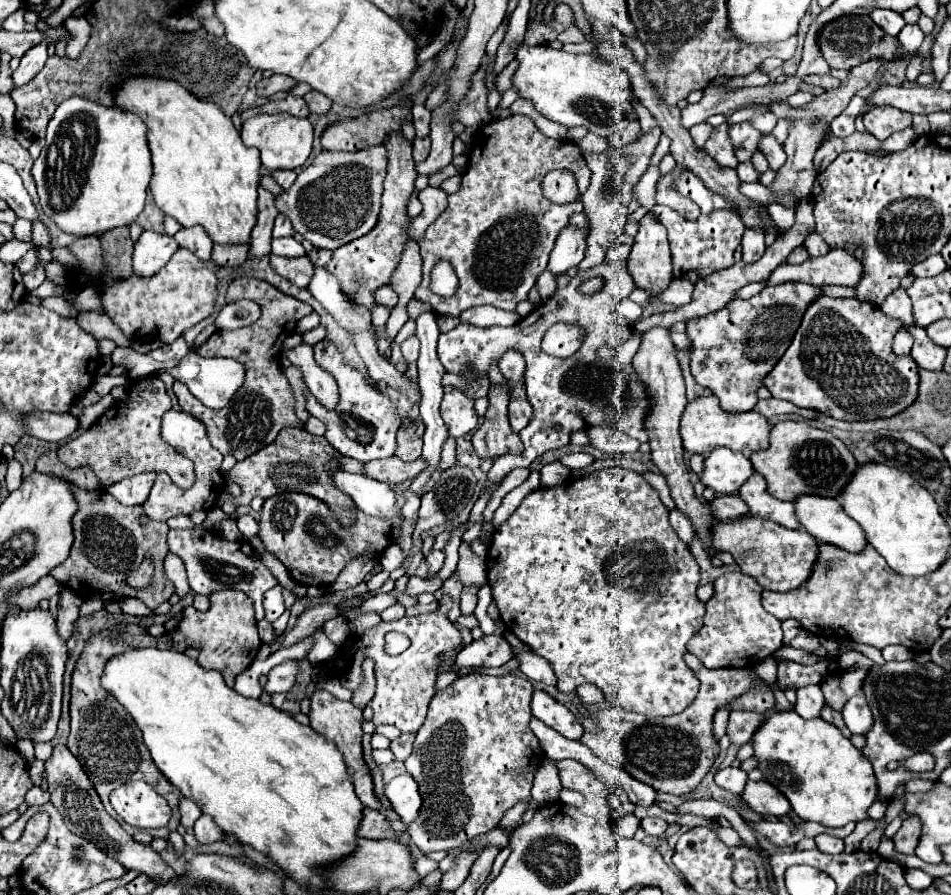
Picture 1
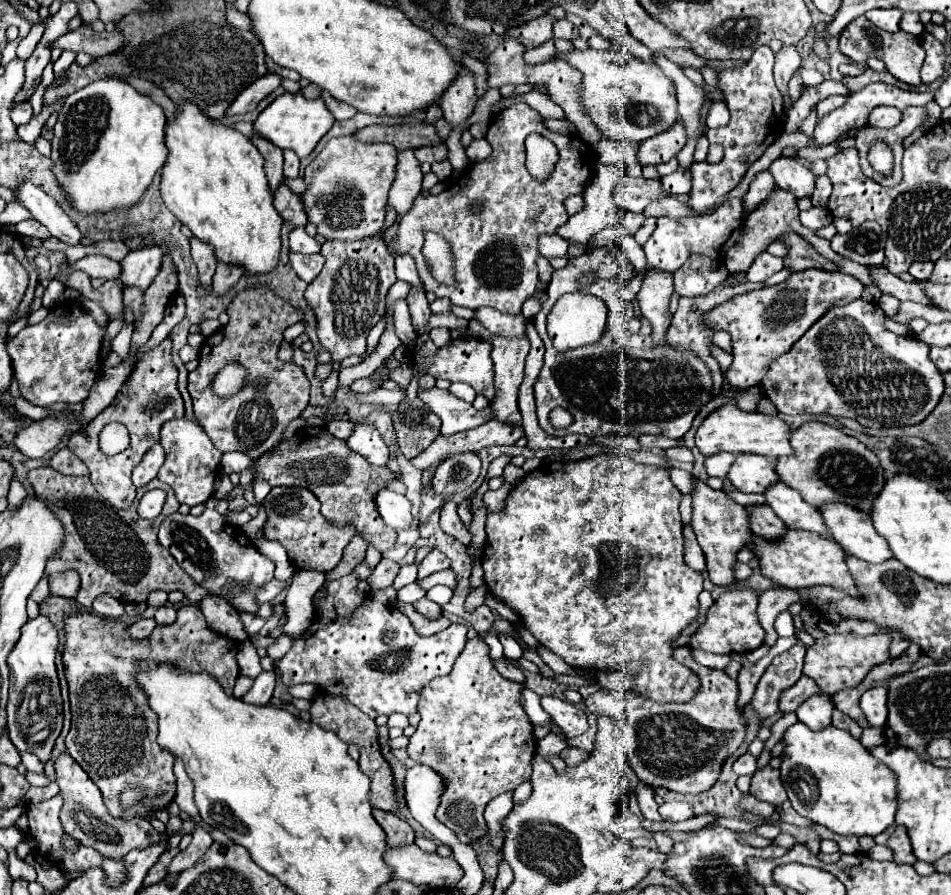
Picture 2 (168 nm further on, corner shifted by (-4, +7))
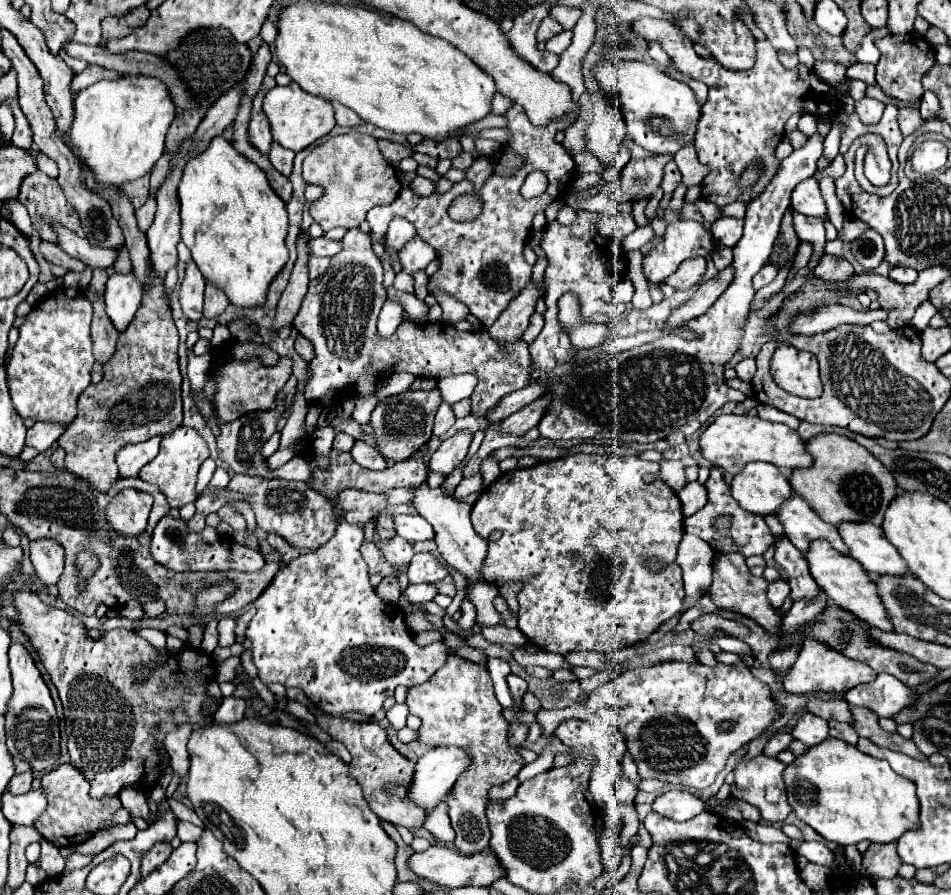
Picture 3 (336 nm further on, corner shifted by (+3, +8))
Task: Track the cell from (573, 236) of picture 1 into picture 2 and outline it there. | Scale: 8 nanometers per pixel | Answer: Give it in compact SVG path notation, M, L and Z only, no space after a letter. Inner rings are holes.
M617 163L617 165L597 165L595 169L595 175L591 177L591 181L587 183L585 187L585 207L583 211L579 211L577 215L569 217L569 221L559 227L557 235L561 235L563 239L573 239L573 241L579 241L583 245L587 245L591 241L591 237L601 231L603 227L607 225L621 225L619 217L617 217L617 205L613 201L613 187L621 181L621 177L625 175L625 163Z

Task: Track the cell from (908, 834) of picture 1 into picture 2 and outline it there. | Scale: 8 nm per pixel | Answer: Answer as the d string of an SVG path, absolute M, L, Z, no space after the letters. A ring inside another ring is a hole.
M895 827L895 831L891 833L891 837L887 841L887 847L893 851L893 861L895 863L909 863L909 865L913 865L917 861L913 851L911 851L905 827Z

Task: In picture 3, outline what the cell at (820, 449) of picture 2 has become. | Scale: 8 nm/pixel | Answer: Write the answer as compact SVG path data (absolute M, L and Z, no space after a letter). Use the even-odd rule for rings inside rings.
M818 434L806 442L806 452L814 458L810 468L796 468L790 474L792 490L804 498L816 514L830 524L842 520L872 522L880 526L888 502L896 496L896 480L858 442L838 434Z

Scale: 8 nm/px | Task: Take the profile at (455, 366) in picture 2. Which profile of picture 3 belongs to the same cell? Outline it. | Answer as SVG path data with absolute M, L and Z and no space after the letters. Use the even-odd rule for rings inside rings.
M352 228L346 232L342 238L342 250L330 258L328 270L316 278L310 280L308 292L302 300L302 306L294 318L294 328L308 338L314 344L314 358L310 360L310 378L306 384L304 396L312 402L320 400L328 388L336 390L346 390L348 386L356 384L358 374L370 366L370 372L374 378L388 378L394 372L410 372L418 378L444 378L460 372L470 372L478 378L478 384L470 396L472 400L472 414L484 414L484 410L490 410L504 394L520 390L528 384L528 380L522 380L522 364L510 364L508 350L502 346L496 346L492 338L486 332L458 332L450 324L400 324L398 328L398 338L388 338L382 340L376 332L376 310L382 308L384 304L384 294L386 290L382 288L382 260L374 254L370 246L368 234L360 232L358 228Z

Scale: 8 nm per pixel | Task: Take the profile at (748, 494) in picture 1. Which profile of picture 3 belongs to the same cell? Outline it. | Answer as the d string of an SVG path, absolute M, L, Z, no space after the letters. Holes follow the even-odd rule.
M790 496L782 502L782 506L776 512L780 524L784 526L784 534L790 538L790 542L800 550L808 550L808 542L822 538L832 544L842 554L848 554L848 548L844 546L836 526L824 522L800 496Z

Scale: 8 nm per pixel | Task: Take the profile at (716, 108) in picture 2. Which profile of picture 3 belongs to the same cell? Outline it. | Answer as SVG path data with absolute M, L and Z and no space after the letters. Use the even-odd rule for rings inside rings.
M690 80L690 82L688 82L688 86L694 90L696 100L700 102L700 106L704 106L704 102L708 100L708 88L706 88L702 82L698 82L698 80Z

